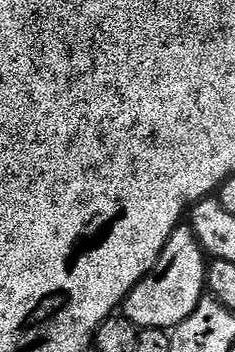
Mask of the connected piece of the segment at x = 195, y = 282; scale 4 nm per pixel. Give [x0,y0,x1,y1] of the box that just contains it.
[123,225,208,331]

